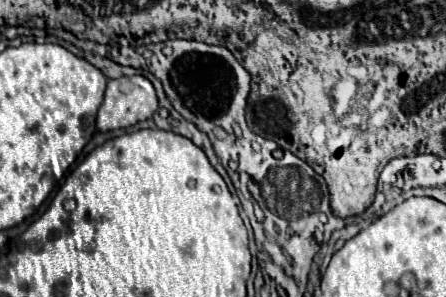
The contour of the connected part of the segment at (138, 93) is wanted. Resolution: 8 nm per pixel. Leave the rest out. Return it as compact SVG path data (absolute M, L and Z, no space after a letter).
M123 76L107 82L105 100L97 114L101 132L133 126L157 110L157 94L145 76Z

